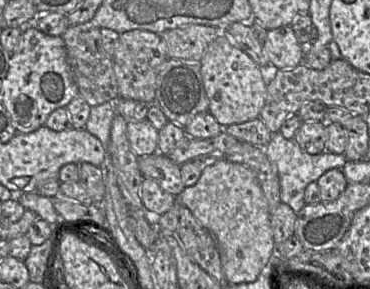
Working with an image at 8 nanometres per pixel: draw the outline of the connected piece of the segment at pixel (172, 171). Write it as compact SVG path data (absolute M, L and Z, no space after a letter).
M159 152L138 157L139 169L144 178L155 180L163 190L178 196L185 185L182 181L180 165Z

